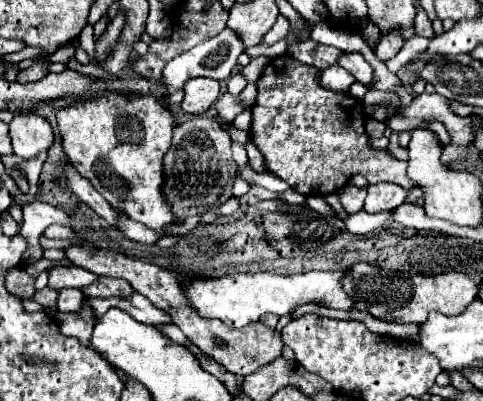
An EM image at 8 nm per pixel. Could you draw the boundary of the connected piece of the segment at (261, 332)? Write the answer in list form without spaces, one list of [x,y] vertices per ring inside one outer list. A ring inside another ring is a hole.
[[[71,246],[65,250],[67,258],[93,272],[93,274],[99,274],[99,276],[111,276],[111,278],[123,278],[127,280],[135,292],[147,296],[153,306],[165,310],[167,314],[171,314],[173,322],[183,330],[183,334],[201,350],[205,352],[207,356],[211,356],[215,362],[219,362],[221,366],[225,366],[229,372],[233,374],[251,374],[255,372],[259,366],[271,362],[273,358],[277,358],[281,354],[281,336],[273,330],[273,328],[267,328],[265,324],[261,322],[253,322],[249,326],[243,326],[239,330],[235,328],[229,328],[227,324],[223,324],[221,320],[213,320],[213,318],[203,318],[191,304],[189,304],[189,298],[185,296],[185,292],[181,290],[179,282],[175,280],[175,276],[161,268],[161,266],[155,266],[155,264],[147,264],[147,262],[141,262],[141,260],[133,260],[133,258],[127,258],[123,254],[115,254],[115,252],[109,252],[109,250],[97,250],[97,252],[89,252],[85,248],[79,248],[79,246]]]

